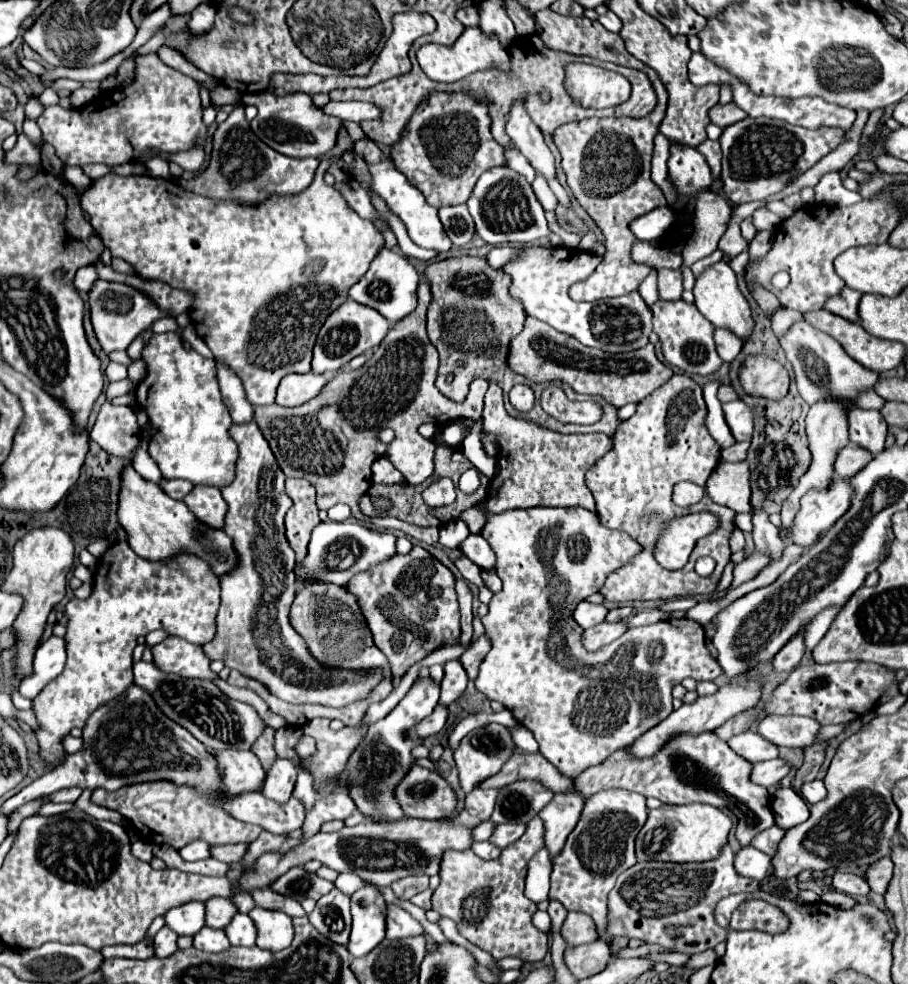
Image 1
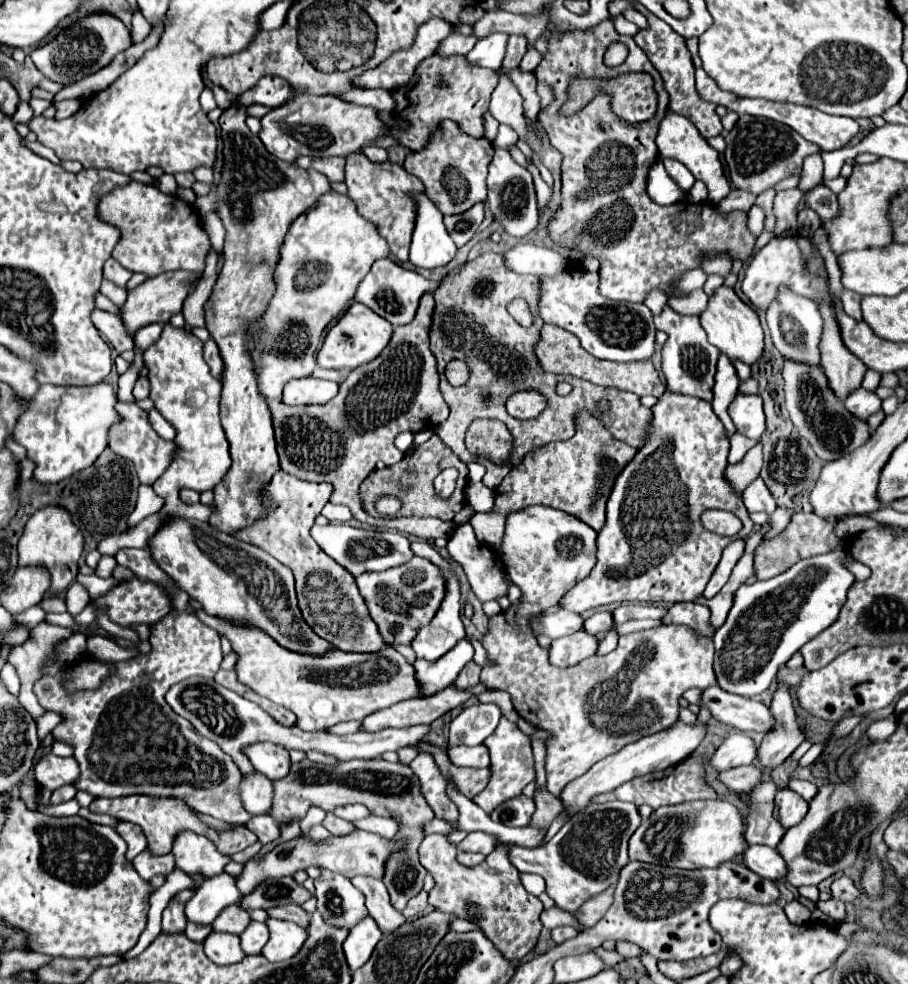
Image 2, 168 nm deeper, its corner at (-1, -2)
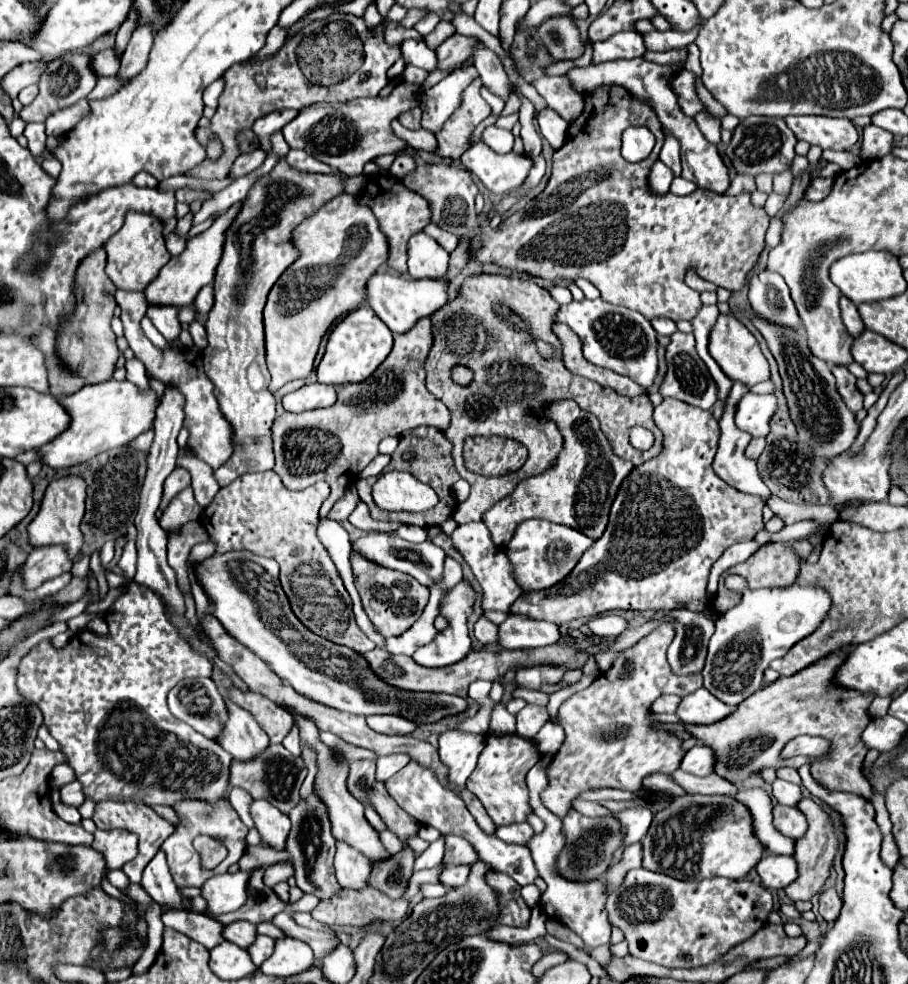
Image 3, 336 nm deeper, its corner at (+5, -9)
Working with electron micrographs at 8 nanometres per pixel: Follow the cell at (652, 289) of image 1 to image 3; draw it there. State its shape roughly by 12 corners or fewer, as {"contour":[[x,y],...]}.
{"contour":[[666,317],[652,319],[658,335],[672,335],[676,323]]}

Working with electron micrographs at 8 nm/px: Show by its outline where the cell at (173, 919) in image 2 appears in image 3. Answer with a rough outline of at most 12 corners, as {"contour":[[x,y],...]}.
{"contour":[[162,851],[146,865],[140,885],[162,907],[182,909]]}

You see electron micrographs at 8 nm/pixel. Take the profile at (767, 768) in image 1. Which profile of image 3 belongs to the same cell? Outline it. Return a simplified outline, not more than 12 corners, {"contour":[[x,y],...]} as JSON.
{"contour":[[672,773],[688,793],[736,795],[738,787],[712,773]]}

